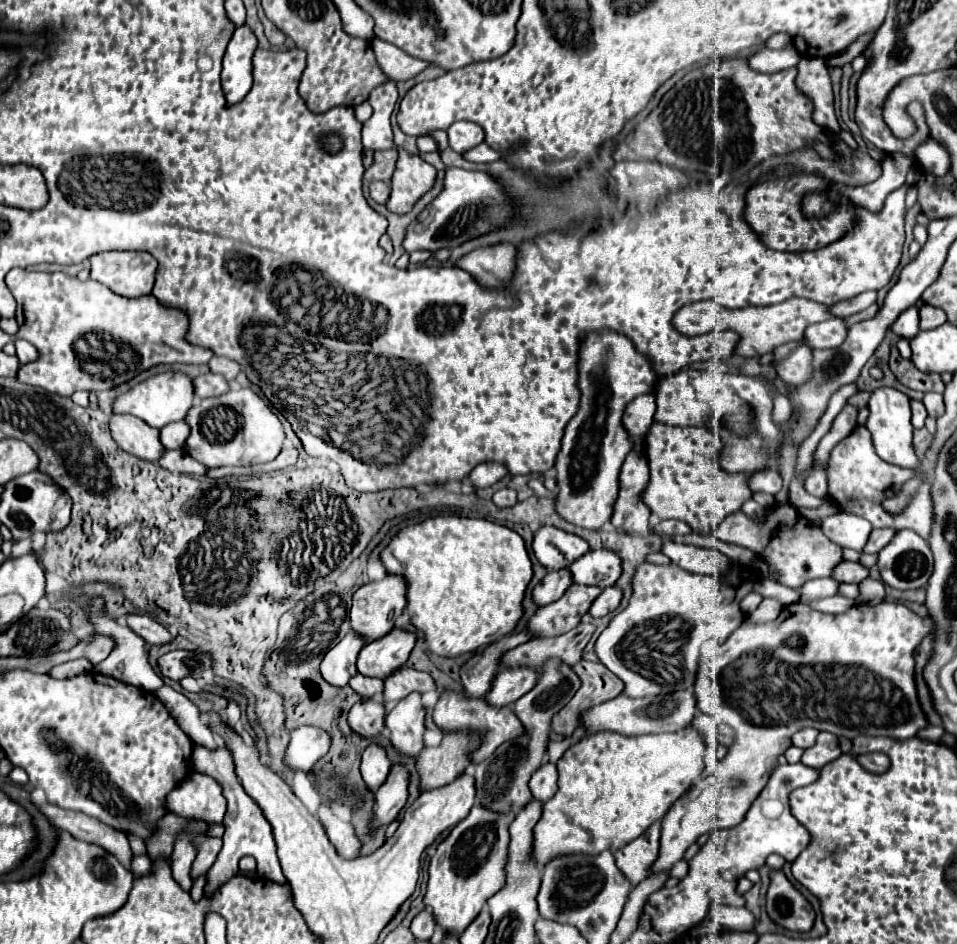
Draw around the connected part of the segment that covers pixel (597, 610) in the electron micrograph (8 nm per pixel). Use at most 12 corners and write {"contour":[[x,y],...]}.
{"contour":[[606,587],[588,613],[604,617],[622,601],[620,587]]}

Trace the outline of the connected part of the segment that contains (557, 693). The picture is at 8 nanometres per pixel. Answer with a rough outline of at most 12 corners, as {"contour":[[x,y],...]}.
{"contour":[[548,659],[514,713],[526,733],[474,765],[476,801],[494,813],[532,801],[552,717],[578,691]]}

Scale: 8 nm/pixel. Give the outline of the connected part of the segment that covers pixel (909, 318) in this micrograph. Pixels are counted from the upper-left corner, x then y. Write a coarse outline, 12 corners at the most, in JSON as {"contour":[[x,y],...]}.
{"contour":[[918,307],[906,309],[892,333],[902,339],[918,335]]}

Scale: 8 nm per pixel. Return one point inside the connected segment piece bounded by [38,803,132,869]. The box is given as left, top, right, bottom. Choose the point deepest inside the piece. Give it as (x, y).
(88, 829)

